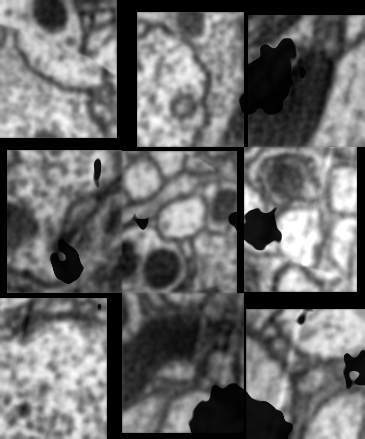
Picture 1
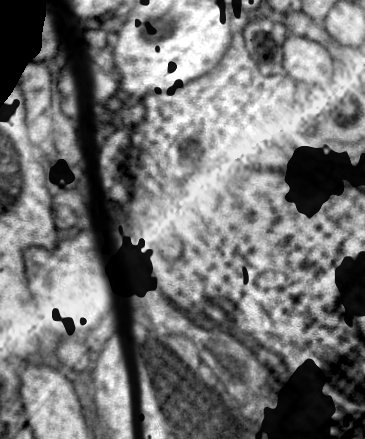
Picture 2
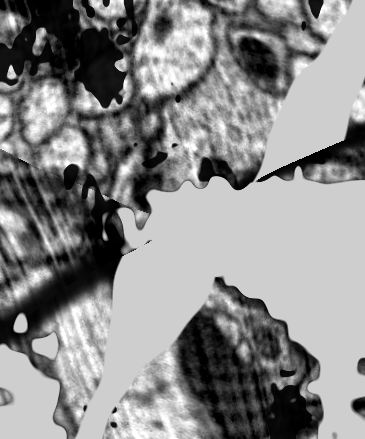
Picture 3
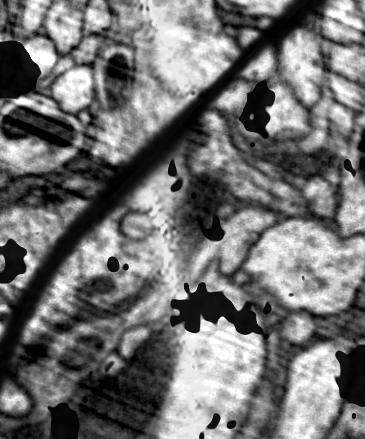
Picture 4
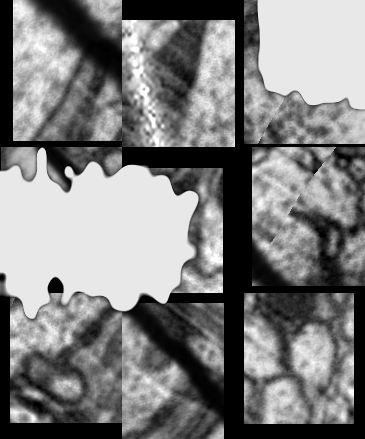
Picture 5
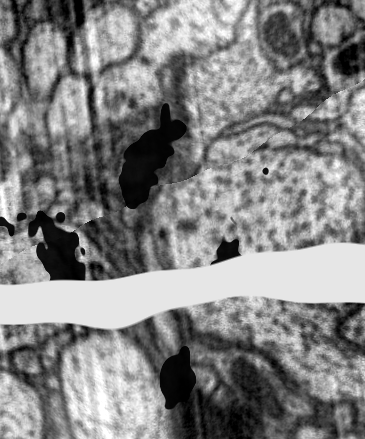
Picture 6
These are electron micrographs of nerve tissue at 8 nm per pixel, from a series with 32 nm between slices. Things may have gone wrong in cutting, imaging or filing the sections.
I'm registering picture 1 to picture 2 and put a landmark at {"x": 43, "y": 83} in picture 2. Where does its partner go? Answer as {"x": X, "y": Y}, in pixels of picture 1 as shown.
{"x": 339, "y": 236}

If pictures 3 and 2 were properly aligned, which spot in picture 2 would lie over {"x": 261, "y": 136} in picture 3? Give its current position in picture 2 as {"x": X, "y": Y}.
{"x": 250, "y": 120}

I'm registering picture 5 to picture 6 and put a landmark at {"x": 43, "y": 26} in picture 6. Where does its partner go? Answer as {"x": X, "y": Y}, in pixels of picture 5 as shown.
{"x": 317, "y": 326}

